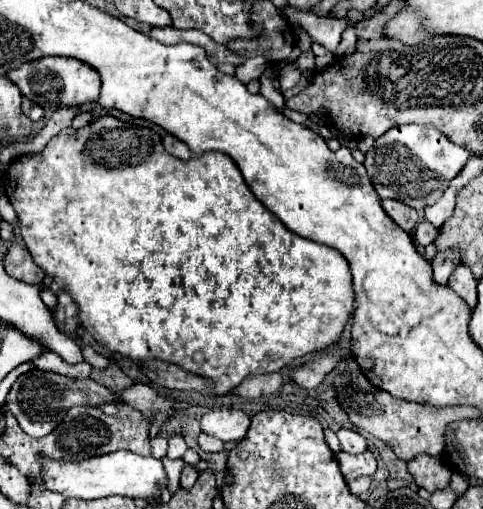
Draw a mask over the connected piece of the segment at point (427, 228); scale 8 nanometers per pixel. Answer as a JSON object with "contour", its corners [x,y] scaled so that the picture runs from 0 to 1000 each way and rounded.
{"contour":[[[890,434],[865,438],[865,446],[861,446],[861,454],[857,454],[857,470],[861,470],[861,477],[874,481],[874,485],[882,485],[886,477],[894,477],[903,462],[907,462],[907,450],[903,450]]]}

